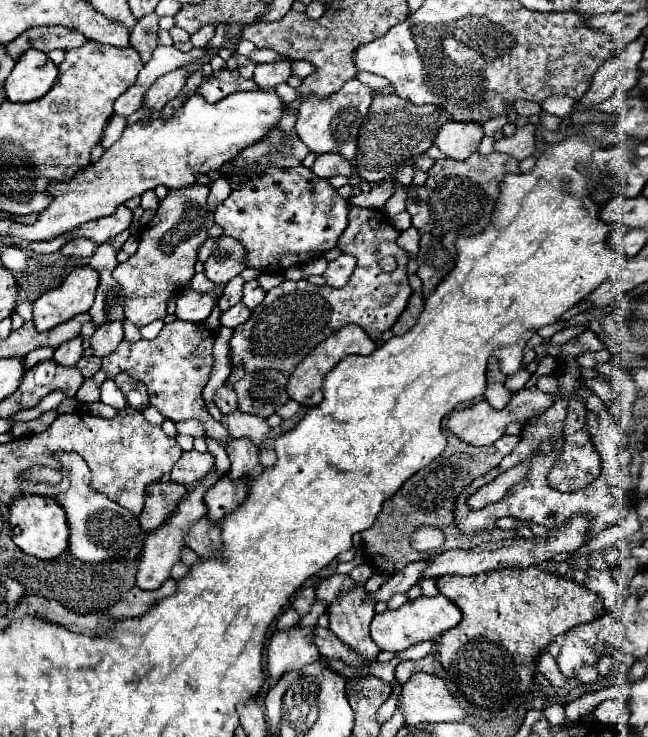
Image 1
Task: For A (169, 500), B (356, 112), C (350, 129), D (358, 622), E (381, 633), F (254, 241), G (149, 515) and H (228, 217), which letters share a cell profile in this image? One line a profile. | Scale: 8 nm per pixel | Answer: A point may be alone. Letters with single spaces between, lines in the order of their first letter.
A G
B C
D
E
F H

